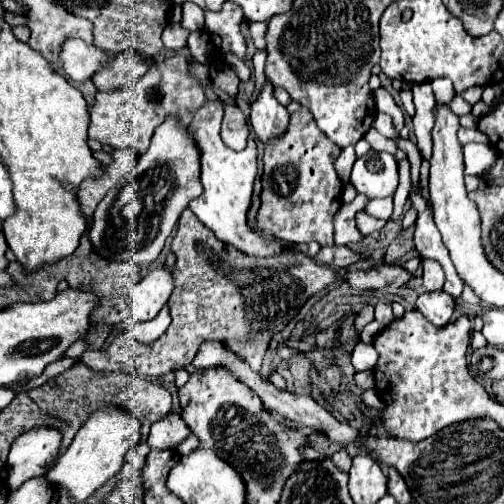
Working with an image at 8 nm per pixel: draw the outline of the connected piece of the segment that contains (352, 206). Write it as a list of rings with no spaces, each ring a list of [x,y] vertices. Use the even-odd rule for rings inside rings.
[[[356,195],[352,203],[342,203],[334,217],[334,245],[348,245],[348,243],[358,243],[362,239],[362,233],[356,229],[354,215],[364,209],[368,203],[366,197]]]

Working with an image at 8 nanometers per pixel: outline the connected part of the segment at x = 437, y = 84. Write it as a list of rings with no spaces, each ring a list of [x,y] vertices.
[[[432,79],[428,81],[432,85],[432,91],[436,95],[436,101],[440,103],[450,103],[452,97],[454,97],[454,89],[452,89],[452,83],[448,79]]]

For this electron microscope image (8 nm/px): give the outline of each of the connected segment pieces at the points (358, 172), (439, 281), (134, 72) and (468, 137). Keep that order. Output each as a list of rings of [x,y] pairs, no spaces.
[[[366,153],[356,159],[350,183],[368,199],[392,197],[398,187],[398,165],[390,153]]]
[[[422,259],[422,265],[424,265],[424,275],[422,275],[422,281],[424,281],[424,289],[426,291],[438,291],[442,289],[444,285],[444,273],[440,269],[440,265],[432,259]]]
[[[130,49],[118,53],[112,59],[112,65],[108,65],[108,69],[102,69],[96,77],[92,77],[92,81],[98,87],[98,91],[110,91],[130,83],[134,77],[144,75],[146,69],[146,61],[140,59],[140,53],[136,53],[136,49]]]
[[[460,127],[460,131],[458,131],[458,141],[460,141],[462,145],[466,145],[466,143],[486,143],[486,141],[480,141],[480,135],[482,135],[482,131],[478,131],[476,127],[472,127],[472,129]]]

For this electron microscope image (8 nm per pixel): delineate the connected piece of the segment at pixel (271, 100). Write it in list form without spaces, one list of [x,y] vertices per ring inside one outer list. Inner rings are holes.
[[[266,79],[258,97],[250,103],[252,131],[256,133],[256,137],[260,141],[268,141],[268,139],[278,137],[280,133],[284,133],[284,129],[288,125],[288,119],[290,119],[288,109],[276,101],[274,87]]]

